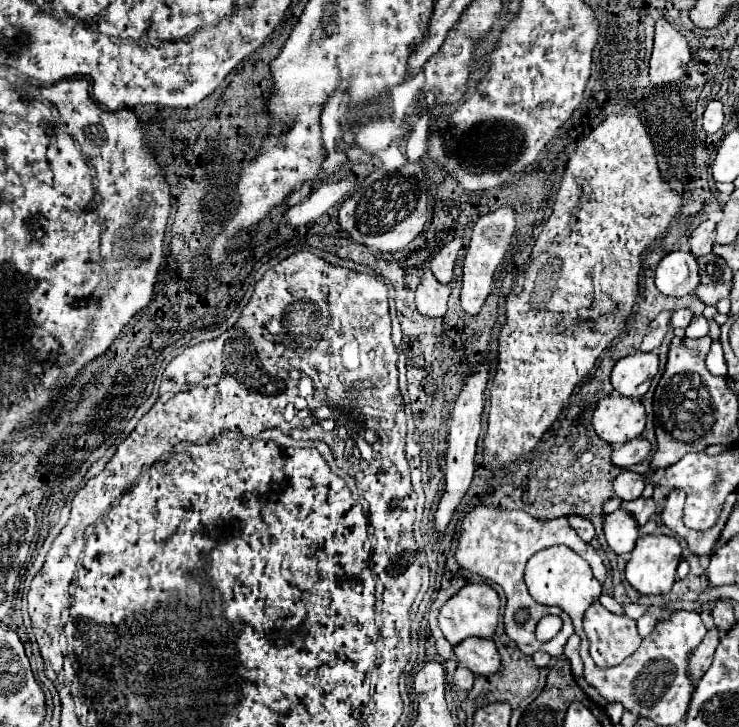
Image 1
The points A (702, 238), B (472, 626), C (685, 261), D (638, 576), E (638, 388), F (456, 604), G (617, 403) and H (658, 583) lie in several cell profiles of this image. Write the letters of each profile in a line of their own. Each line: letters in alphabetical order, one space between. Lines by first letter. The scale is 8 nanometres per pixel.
A
B F
C
D H
E
G

